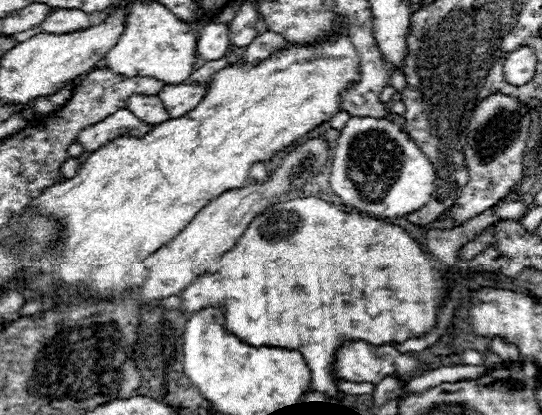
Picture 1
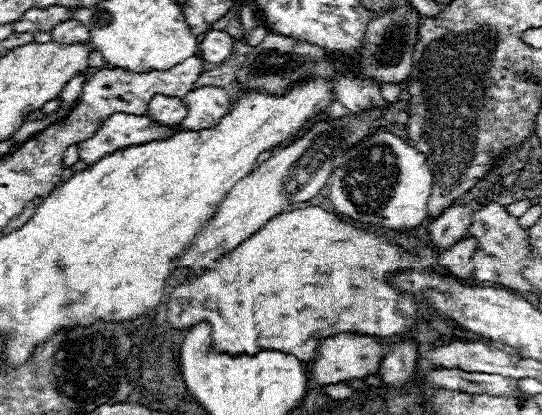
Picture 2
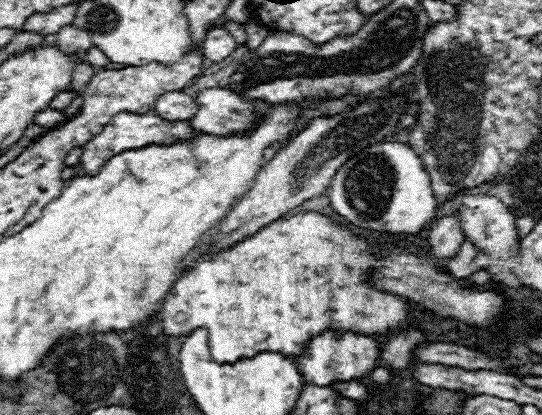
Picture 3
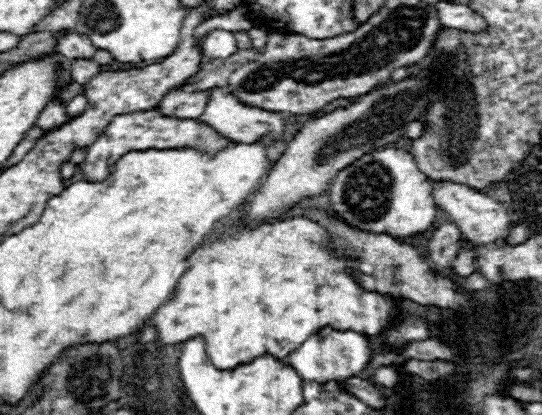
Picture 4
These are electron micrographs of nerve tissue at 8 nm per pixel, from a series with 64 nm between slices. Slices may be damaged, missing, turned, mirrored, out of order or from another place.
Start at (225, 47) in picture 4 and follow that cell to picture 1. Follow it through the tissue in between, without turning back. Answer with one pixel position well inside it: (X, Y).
(213, 44)

